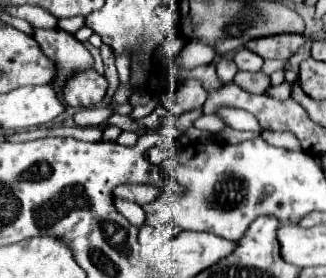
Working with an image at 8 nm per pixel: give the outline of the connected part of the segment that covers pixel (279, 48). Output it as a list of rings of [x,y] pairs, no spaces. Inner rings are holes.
[[[280,33],[272,37],[260,37],[246,43],[246,47],[258,53],[262,59],[282,59],[288,61],[308,39],[298,33]]]

